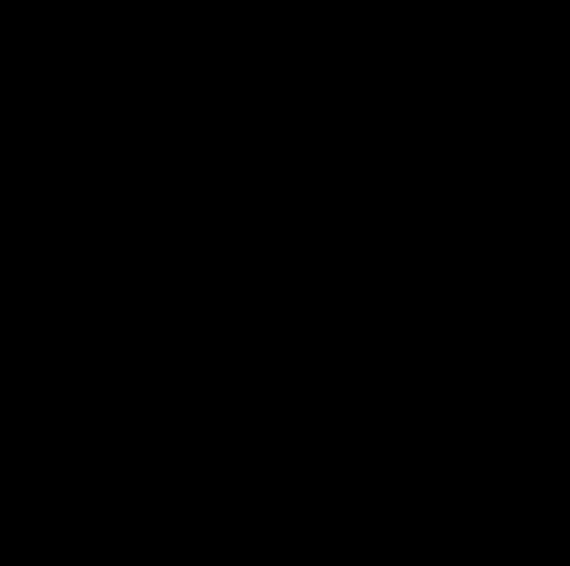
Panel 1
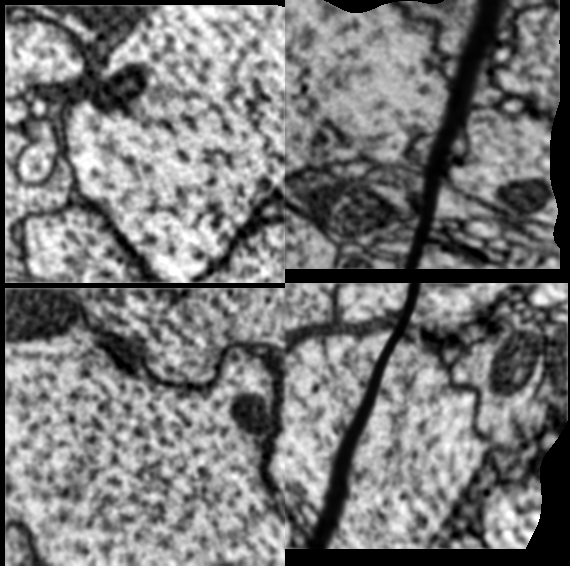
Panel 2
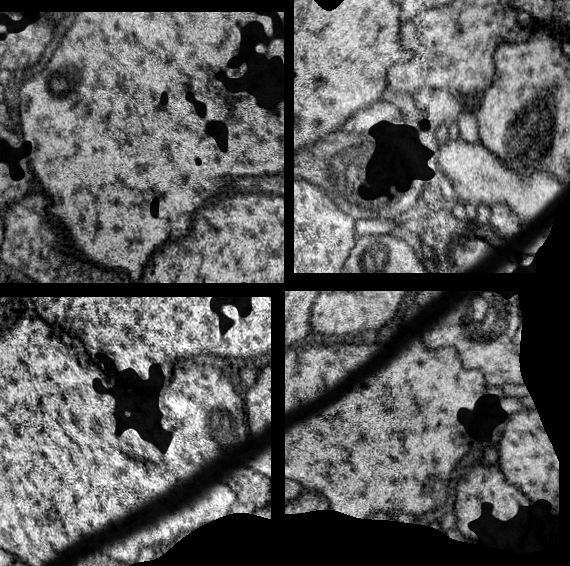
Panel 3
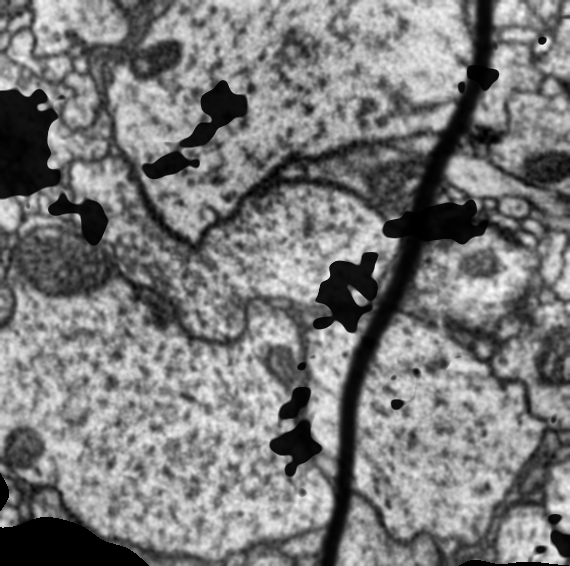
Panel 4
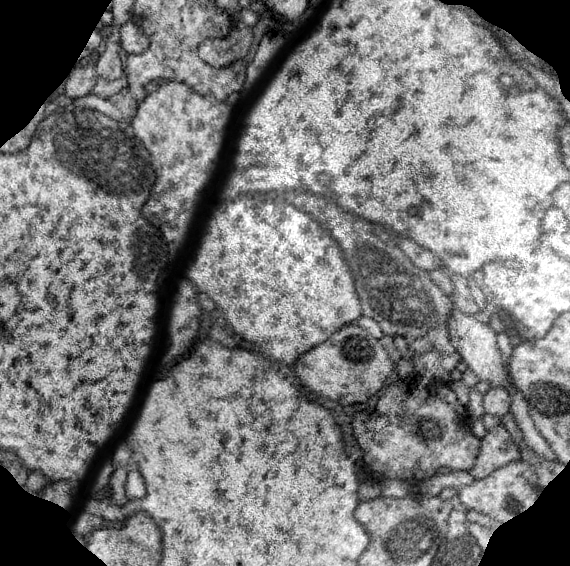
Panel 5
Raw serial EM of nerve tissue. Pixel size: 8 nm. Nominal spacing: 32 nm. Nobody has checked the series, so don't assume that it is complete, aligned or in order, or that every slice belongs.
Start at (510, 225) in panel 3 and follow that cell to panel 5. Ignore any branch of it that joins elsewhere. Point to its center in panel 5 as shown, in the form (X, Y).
(496, 403)

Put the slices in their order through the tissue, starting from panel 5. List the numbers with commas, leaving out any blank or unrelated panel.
5, 2, 4, 3

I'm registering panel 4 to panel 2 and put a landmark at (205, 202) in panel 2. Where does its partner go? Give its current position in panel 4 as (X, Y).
(212, 163)

